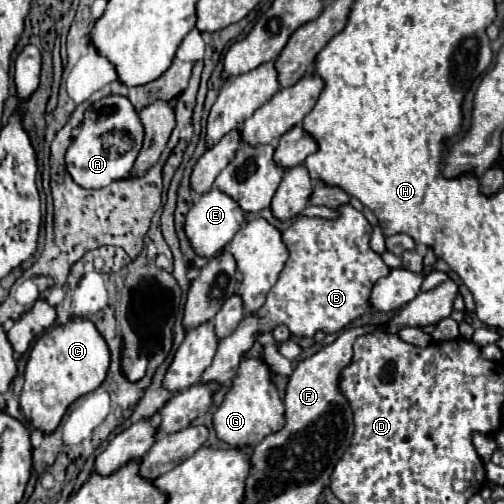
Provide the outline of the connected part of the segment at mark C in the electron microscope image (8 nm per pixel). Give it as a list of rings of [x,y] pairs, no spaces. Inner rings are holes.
[[[75,316],[67,324],[57,324],[43,332],[31,348],[19,400],[23,414],[31,420],[31,426],[43,432],[53,432],[71,402],[101,386],[109,370],[109,360],[109,346],[89,318]]]

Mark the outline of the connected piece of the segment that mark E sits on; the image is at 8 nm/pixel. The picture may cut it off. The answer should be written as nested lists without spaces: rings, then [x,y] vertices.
[[[213,188],[207,194],[203,194],[199,202],[189,210],[185,220],[185,234],[197,256],[213,258],[231,242],[235,232],[241,228],[243,220],[245,220],[245,214],[237,210],[237,204],[227,194],[221,194],[217,188]]]

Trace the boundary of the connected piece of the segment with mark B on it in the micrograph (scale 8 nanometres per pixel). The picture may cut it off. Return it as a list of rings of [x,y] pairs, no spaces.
[[[345,204],[339,206],[339,214],[337,220],[297,218],[281,232],[289,260],[277,284],[269,290],[267,302],[257,312],[259,316],[243,318],[237,330],[219,342],[211,366],[201,376],[201,384],[215,382],[219,386],[231,386],[243,354],[253,346],[259,332],[271,332],[277,324],[285,324],[295,336],[313,336],[317,330],[339,332],[371,308],[371,290],[379,278],[389,274],[389,268],[369,248],[371,224],[363,212]]]

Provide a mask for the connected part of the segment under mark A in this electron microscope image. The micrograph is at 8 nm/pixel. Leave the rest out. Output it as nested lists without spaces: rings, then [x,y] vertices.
[[[105,96],[85,110],[79,132],[65,154],[65,164],[73,182],[81,188],[103,188],[129,176],[141,142],[143,130],[133,104],[125,96]]]

